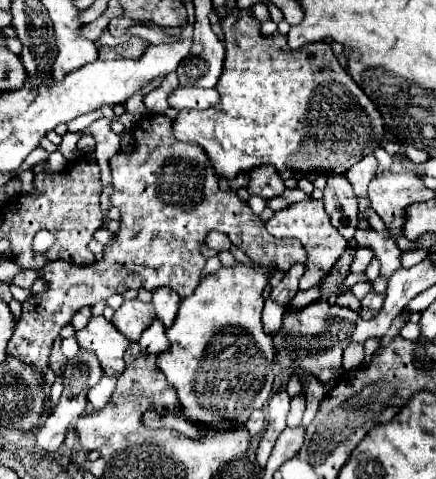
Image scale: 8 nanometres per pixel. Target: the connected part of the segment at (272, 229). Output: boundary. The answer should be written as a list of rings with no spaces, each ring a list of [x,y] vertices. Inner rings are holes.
[[[306,199],[306,201],[300,201],[300,203],[288,205],[282,211],[276,211],[274,217],[270,221],[266,221],[266,229],[268,229],[270,235],[274,235],[278,239],[294,237],[294,239],[302,241],[302,245],[306,247],[308,263],[306,263],[306,273],[302,275],[302,281],[300,281],[300,289],[310,289],[310,287],[322,285],[322,279],[330,273],[334,263],[340,259],[340,255],[348,247],[348,241],[332,225],[330,215],[324,209],[322,199]]]

